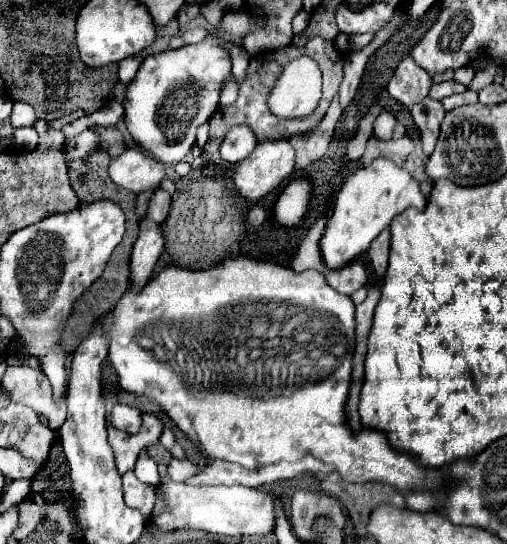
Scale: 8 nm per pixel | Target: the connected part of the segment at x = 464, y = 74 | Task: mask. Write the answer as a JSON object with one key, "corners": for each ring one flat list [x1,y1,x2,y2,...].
{"corners":[[462,66,462,68,458,68,458,70,456,70,454,80,456,80,456,82,462,82,464,86,468,86,468,84,472,82,474,74,476,74,476,70,474,70,474,68,470,68,470,66]]}

